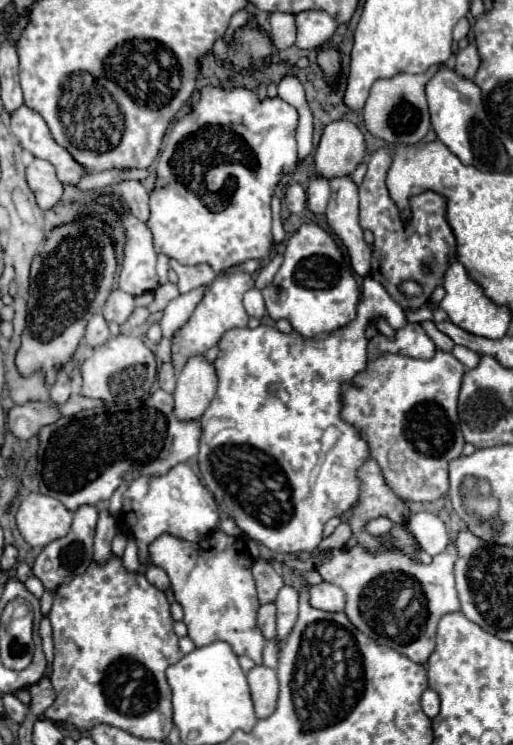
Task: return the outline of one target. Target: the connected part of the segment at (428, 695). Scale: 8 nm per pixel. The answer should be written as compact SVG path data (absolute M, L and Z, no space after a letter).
M427 689L427 691L423 693L421 697L421 709L423 709L423 713L425 713L429 719L437 717L437 713L439 713L439 697L437 697L437 693L435 693L433 689Z

